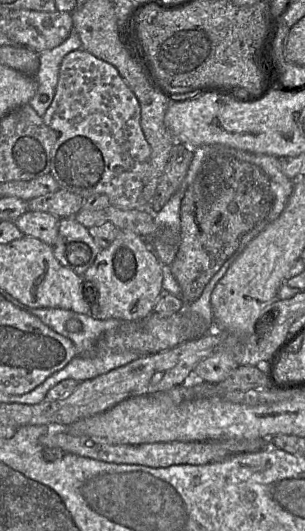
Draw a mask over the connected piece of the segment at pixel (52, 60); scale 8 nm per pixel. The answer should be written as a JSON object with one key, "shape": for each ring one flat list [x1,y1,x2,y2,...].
{"shape":[[74,27,69,37,59,46,51,50,44,50,38,53,40,68,35,75,38,83,37,91,29,104,38,101,43,92,47,92,49,100,53,100,58,83,59,71,64,57,72,51,81,48,81,40]]}

